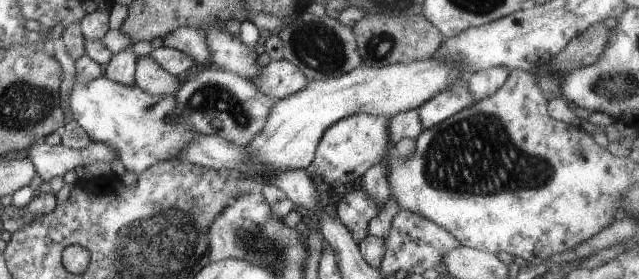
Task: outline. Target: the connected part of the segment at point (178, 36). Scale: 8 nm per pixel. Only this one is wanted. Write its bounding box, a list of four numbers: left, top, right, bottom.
[162,27,209,67]

